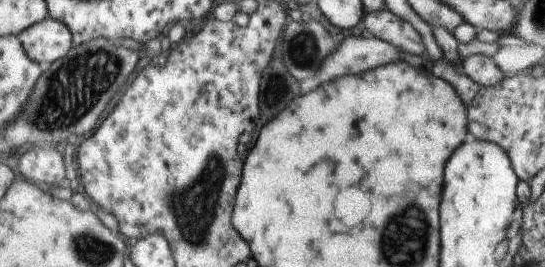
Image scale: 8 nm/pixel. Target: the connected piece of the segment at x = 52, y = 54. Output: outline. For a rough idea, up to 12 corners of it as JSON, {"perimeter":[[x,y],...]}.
{"perimeter":[[48,16],[20,35],[45,68],[74,48],[73,30]]}

